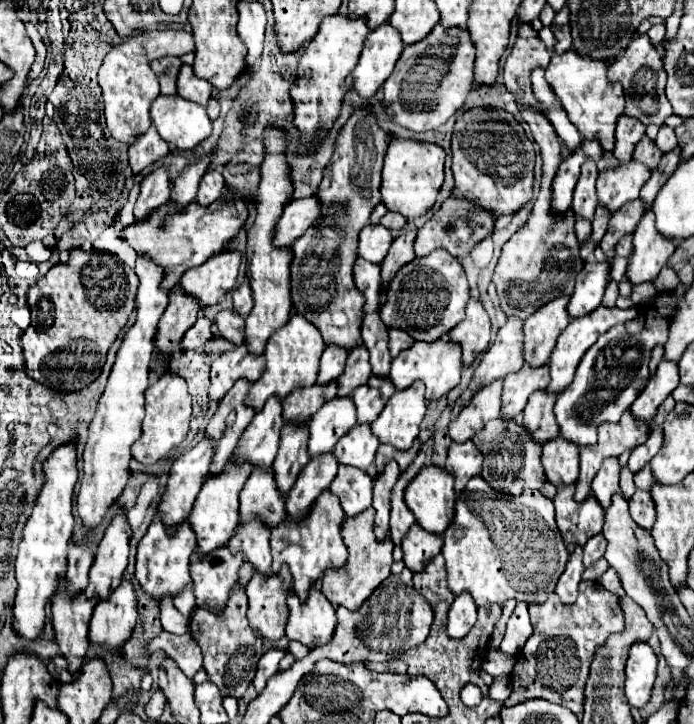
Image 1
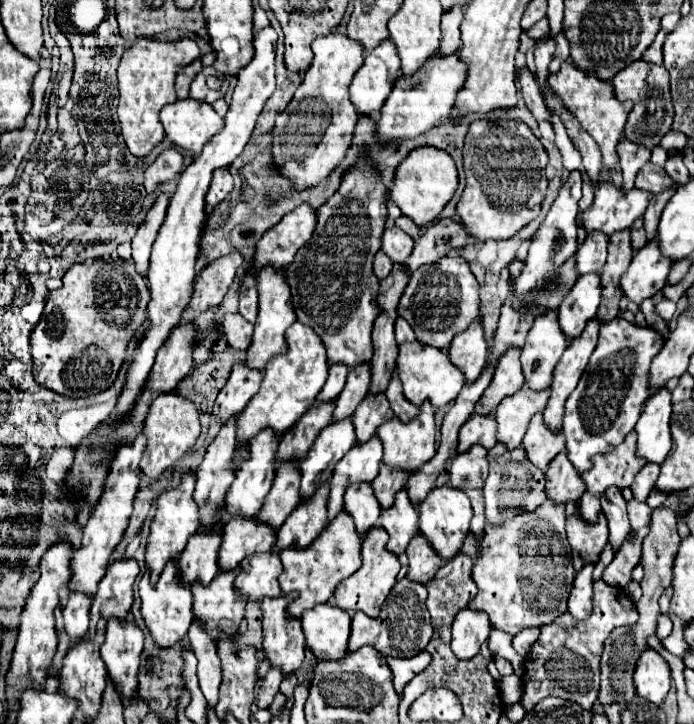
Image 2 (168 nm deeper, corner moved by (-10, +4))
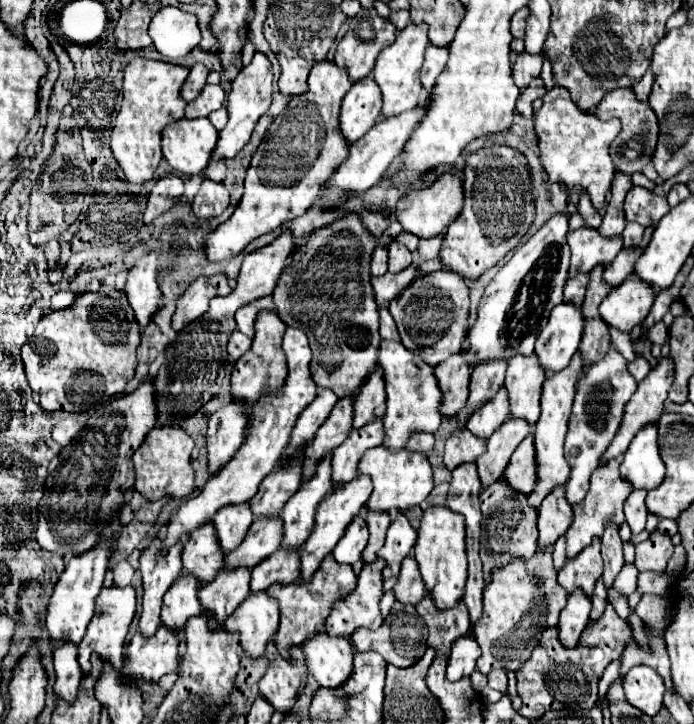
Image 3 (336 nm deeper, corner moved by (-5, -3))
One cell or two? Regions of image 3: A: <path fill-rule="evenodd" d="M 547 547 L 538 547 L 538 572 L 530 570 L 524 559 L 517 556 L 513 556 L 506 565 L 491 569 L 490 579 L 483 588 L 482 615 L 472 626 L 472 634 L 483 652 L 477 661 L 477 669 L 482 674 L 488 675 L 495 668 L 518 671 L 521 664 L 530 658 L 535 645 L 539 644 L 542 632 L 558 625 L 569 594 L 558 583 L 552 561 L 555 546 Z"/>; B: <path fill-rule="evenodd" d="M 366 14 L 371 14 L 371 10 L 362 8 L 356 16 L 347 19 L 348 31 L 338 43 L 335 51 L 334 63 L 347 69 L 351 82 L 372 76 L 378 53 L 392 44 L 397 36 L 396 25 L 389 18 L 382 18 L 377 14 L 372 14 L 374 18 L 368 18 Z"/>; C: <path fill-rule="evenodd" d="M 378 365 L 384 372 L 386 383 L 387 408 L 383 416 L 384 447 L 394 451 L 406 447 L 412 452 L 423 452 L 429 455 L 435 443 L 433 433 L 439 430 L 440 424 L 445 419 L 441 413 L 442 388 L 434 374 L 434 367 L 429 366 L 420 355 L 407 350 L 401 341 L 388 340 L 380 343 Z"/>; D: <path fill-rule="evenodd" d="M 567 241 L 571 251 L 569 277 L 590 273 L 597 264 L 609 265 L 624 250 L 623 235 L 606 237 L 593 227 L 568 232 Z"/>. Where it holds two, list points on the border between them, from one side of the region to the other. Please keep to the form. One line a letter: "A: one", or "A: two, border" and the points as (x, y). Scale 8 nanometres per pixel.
A: one
B: one
C: two, border (432, 433), (416, 430), (406, 440), (405, 446)
D: one

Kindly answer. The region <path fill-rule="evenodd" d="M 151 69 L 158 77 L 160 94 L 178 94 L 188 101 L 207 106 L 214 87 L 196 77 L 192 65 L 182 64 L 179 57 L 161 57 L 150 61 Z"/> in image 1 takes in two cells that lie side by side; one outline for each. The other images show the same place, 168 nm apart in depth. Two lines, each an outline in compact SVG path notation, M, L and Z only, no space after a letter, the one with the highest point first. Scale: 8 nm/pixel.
M170 56L155 58L150 61L150 66L158 77L160 94L164 96L177 94L176 79L182 66L181 58Z
M182 64L180 73L177 74L176 90L177 94L193 101L201 106L207 106L209 98L212 97L214 87L207 81L196 77L193 72L192 65Z

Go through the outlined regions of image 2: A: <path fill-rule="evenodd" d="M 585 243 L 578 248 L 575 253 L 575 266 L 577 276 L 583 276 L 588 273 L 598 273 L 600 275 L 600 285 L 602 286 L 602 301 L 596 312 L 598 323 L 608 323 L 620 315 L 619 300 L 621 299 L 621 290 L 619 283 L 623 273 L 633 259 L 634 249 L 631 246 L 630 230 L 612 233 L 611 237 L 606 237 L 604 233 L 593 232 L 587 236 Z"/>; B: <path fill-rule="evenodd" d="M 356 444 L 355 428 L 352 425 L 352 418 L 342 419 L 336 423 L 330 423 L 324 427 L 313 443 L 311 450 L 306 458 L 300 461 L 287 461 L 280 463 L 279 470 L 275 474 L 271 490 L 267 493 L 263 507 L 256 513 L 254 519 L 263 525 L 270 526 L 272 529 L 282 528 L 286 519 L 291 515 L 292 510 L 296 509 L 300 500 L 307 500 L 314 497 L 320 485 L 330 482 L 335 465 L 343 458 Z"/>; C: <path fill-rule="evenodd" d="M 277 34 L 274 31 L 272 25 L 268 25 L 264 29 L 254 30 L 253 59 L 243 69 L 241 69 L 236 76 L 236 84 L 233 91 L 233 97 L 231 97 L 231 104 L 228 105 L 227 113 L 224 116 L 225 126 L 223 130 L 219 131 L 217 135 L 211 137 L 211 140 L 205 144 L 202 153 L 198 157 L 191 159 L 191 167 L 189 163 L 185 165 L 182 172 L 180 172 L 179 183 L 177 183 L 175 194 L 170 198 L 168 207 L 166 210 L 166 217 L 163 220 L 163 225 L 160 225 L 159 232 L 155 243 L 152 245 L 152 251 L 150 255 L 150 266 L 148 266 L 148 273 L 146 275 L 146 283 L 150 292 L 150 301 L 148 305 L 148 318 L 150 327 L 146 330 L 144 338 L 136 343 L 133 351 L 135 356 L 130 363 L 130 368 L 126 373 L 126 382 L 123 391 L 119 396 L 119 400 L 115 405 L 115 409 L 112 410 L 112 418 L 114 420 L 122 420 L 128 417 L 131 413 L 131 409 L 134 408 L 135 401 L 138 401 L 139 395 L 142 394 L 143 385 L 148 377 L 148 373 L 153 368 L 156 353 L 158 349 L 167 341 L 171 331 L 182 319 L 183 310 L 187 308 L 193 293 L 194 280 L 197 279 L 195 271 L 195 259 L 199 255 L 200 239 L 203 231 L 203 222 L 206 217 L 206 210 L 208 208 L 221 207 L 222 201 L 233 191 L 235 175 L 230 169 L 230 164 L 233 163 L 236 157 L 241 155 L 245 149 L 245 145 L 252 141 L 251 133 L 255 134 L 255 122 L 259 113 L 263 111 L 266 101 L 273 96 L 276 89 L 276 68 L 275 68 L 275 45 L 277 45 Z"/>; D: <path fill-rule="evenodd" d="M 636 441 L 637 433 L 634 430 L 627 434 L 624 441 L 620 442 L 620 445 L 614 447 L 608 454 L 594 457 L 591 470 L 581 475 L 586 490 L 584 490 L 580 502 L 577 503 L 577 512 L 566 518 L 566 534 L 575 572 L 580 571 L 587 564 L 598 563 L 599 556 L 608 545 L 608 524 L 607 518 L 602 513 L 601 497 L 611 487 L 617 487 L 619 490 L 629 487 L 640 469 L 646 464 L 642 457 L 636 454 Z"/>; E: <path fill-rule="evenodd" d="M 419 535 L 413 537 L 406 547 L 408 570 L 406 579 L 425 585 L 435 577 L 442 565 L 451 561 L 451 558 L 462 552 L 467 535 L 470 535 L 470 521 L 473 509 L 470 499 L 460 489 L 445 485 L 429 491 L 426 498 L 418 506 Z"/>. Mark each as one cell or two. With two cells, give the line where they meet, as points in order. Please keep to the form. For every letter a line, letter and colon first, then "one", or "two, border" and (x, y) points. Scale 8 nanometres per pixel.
A: two, border (608, 238), (607, 256), (598, 274)
B: two, border (300, 462), (298, 464), (298, 494), (300, 499)
C: two, border (229, 168), (220, 167), (212, 173), (209, 186), (204, 195), (205, 204), (208, 207)
D: two, border (577, 511), (588, 523), (594, 522), (601, 512)
E: two, border (420, 531), (432, 550), (444, 563)

